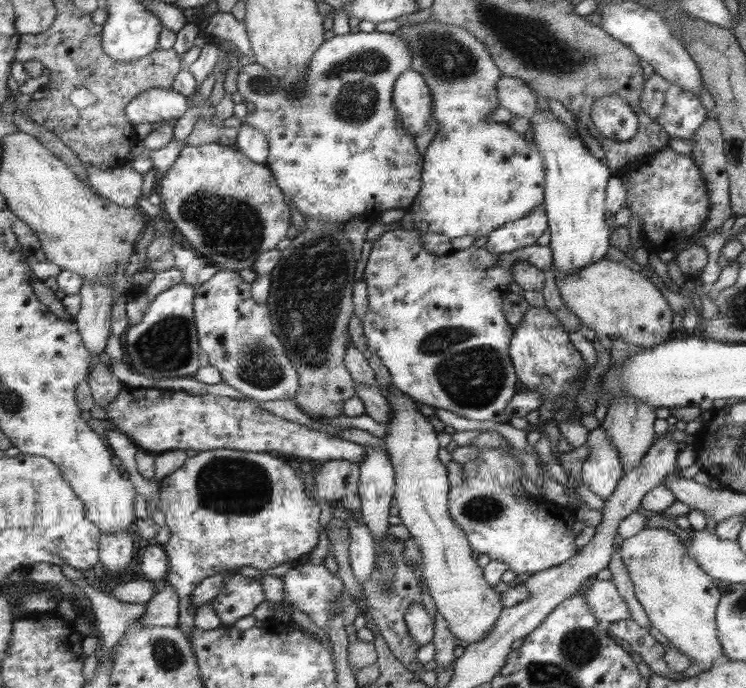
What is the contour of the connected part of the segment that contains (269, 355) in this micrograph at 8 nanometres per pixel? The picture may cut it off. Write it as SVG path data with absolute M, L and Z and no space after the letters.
M219 269L204 284L196 286L195 294L194 311L199 345L208 355L210 365L221 372L222 382L230 384L248 399L253 398L260 402L293 399L299 390L299 373L287 357L282 340L275 334L270 310L255 302L251 294L251 284L238 271Z

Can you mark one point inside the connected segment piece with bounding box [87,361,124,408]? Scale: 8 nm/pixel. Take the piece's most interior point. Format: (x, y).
(104, 385)

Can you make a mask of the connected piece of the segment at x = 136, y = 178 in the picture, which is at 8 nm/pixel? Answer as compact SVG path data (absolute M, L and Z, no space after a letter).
M131 164L107 170L86 167L86 172L98 196L126 209L138 207L143 175L135 172Z

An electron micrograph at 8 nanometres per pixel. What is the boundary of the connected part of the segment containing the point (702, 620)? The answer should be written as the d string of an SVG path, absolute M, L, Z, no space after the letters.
M646 526L638 534L625 538L619 549L622 562L626 565L630 580L633 582L635 597L649 616L651 626L658 628L670 645L690 657L692 665L702 665L703 672L708 672L718 657L724 656L716 624L716 611L719 600L723 597L723 590L719 589L714 579L692 560L687 548L682 546L680 538L669 529Z

